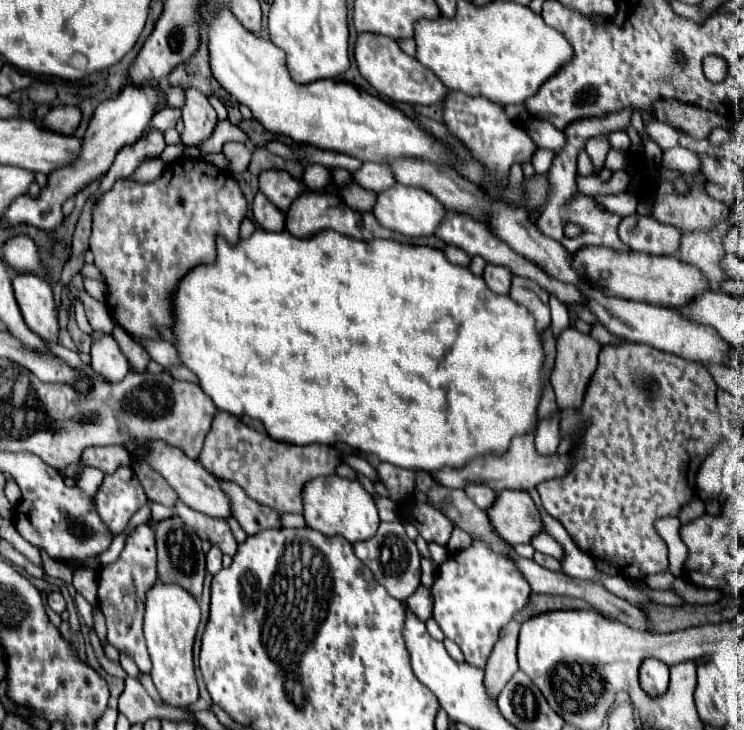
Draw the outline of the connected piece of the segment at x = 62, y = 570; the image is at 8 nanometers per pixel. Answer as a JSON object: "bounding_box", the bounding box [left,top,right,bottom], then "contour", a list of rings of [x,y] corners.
{"bounding_box":[40,550,73,584],"contour":[[[44,550],[40,554],[43,559],[43,568],[47,575],[59,578],[66,584],[72,584],[73,572],[66,565],[50,558]]]}

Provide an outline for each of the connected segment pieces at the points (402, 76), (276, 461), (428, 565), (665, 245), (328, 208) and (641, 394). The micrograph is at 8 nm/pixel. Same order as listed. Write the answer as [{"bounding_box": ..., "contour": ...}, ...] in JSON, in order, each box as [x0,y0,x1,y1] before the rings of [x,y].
[{"bounding_box":[355,34,447,104],"contour":[[[359,34],[355,42],[355,62],[359,74],[383,96],[393,102],[407,102],[407,104],[439,104],[447,94],[447,88],[439,84],[437,76],[429,68],[421,68],[421,64],[399,50],[397,42],[383,34]]]},{"bounding_box":[197,412,343,514],"contour":[[[217,412],[197,462],[215,478],[239,484],[249,498],[263,506],[275,508],[277,512],[303,514],[303,484],[319,476],[335,474],[335,468],[341,464],[341,456],[343,452],[323,444],[311,444],[303,448],[285,446],[243,424],[239,418],[227,412]]]},{"bounding_box":[421,558,437,586],"contour":[[[421,558],[421,570],[423,570],[423,576],[421,576],[421,584],[423,586],[431,586],[431,582],[435,580],[435,570],[437,570],[437,564],[433,564],[431,560],[427,558]]]},{"bounding_box":[619,214,681,254],"contour":[[[631,214],[621,218],[619,238],[623,244],[627,244],[635,252],[643,254],[673,254],[679,248],[679,236],[681,232],[675,230],[669,224],[657,222],[653,216],[641,216],[641,214]]]},{"bounding_box":[285,192,445,250],"contour":[[[305,192],[303,196],[299,196],[295,200],[295,204],[289,208],[287,216],[285,216],[285,228],[295,234],[295,236],[313,236],[313,232],[319,232],[323,228],[331,228],[343,236],[351,236],[355,240],[377,240],[377,238],[389,238],[389,240],[397,240],[397,242],[405,242],[405,244],[427,244],[427,246],[433,246],[437,250],[443,250],[445,244],[435,238],[435,236],[429,236],[429,238],[405,238],[401,234],[395,234],[387,228],[383,228],[375,216],[371,212],[357,212],[357,210],[351,210],[349,206],[343,204],[343,200],[335,194],[329,194],[329,192]]]},{"bounding_box":[537,342,721,582],"contour":[[[623,342],[619,346],[603,346],[581,410],[561,412],[563,436],[571,434],[583,420],[591,420],[591,426],[577,438],[573,468],[567,476],[537,486],[543,510],[563,524],[581,552],[591,558],[609,558],[623,576],[639,582],[669,568],[667,544],[657,534],[653,522],[663,516],[677,516],[697,494],[695,476],[701,462],[711,446],[721,440],[721,428],[717,430],[721,414],[717,412],[715,392],[715,380],[697,362],[643,344]]]}]

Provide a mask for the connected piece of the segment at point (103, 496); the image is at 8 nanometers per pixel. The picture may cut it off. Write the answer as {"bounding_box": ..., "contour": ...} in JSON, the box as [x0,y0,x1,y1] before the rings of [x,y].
{"bounding_box":[95,468,147,534],"contour":[[[119,468],[113,474],[105,474],[101,488],[95,494],[95,504],[101,520],[119,534],[125,530],[129,518],[147,504],[147,494],[131,468]]]}

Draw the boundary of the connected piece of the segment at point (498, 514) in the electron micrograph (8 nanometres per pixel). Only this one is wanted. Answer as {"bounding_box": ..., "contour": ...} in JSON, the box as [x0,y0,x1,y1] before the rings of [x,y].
{"bounding_box":[487,490,545,544],"contour":[[[503,490],[495,508],[487,510],[493,526],[507,544],[531,544],[531,540],[545,530],[541,514],[523,490]]]}

